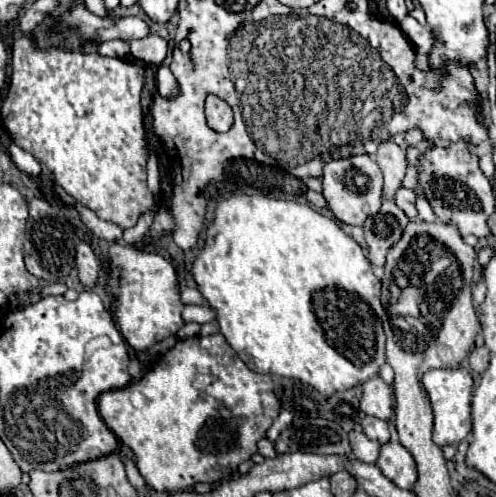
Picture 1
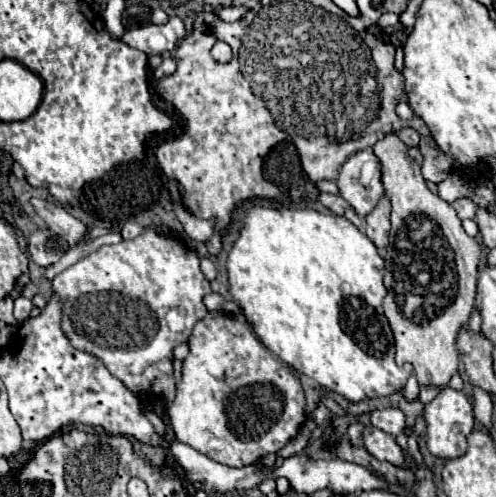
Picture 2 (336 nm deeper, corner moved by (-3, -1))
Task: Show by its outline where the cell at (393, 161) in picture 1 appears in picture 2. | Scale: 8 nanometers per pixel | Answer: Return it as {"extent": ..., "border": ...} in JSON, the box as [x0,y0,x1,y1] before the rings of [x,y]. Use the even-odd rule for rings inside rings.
{"extent":[372,133,480,387],"border":[[[390,133],[384,139],[376,141],[372,149],[382,163],[384,189],[392,201],[388,275],[384,279],[388,295],[384,299],[384,315],[388,317],[394,333],[396,363],[412,363],[420,385],[440,387],[448,383],[454,373],[458,373],[460,361],[456,349],[456,335],[462,327],[466,327],[474,309],[480,245],[474,237],[466,235],[456,211],[426,187],[426,181],[420,173],[420,165],[416,165],[416,161],[408,155],[408,147],[398,139],[396,133]]]}

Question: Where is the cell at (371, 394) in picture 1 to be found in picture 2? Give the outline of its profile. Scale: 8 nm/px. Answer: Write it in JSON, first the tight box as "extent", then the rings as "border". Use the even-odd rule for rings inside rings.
{"extent":[370,409,406,437],"border":[[[382,409],[382,411],[372,411],[370,413],[372,425],[390,433],[392,437],[398,437],[404,427],[406,427],[406,419],[404,413],[400,409]]]}

